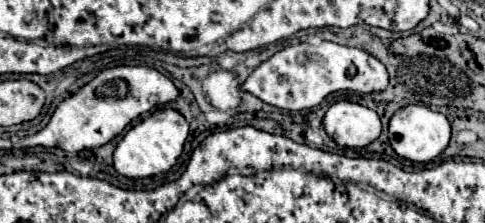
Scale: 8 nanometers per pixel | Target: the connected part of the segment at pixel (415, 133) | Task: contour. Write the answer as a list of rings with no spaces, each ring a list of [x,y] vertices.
[[[407,106],[401,108],[393,114],[389,122],[389,144],[391,148],[401,156],[411,162],[431,162],[437,158],[449,144],[451,140],[451,126],[449,120],[439,114],[429,110],[427,106]]]

